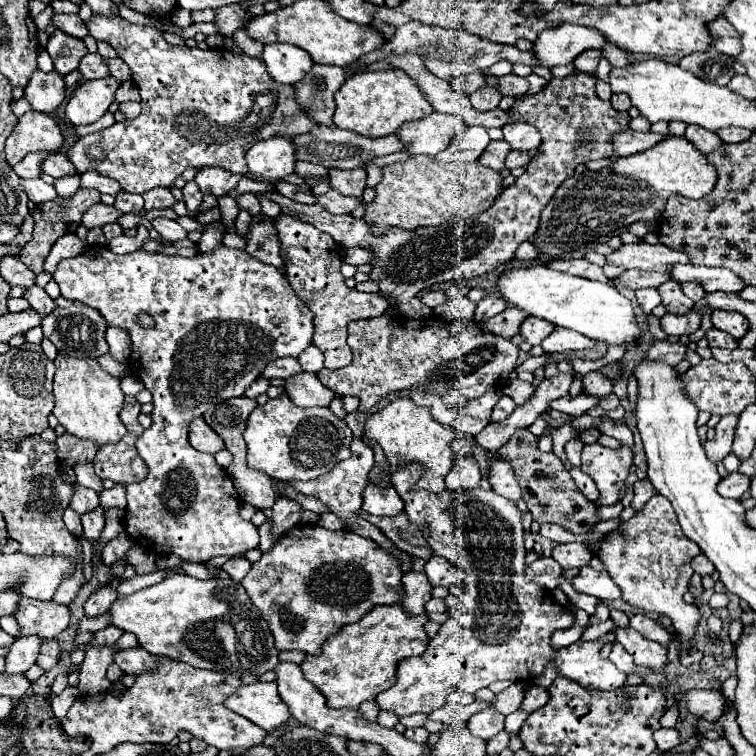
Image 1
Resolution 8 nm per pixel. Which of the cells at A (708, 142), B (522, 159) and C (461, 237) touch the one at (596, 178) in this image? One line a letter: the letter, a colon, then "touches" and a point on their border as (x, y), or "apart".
A: touches (694, 146)
B: apart
C: touches (546, 205)

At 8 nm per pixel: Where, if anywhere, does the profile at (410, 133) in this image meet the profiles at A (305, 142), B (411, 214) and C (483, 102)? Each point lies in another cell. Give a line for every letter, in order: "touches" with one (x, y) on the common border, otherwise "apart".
A: touches (402, 140)
B: touches (423, 154)
C: apart

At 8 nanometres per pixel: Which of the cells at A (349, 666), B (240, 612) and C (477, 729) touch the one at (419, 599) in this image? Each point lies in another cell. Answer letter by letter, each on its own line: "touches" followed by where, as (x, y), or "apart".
A: touches (408, 613)
B: apart
C: apart

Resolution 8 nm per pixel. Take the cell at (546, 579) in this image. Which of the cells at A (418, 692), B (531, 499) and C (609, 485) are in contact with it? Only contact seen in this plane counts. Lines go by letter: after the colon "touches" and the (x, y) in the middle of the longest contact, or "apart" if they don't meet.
A: touches (533, 581)
B: apart
C: apart

